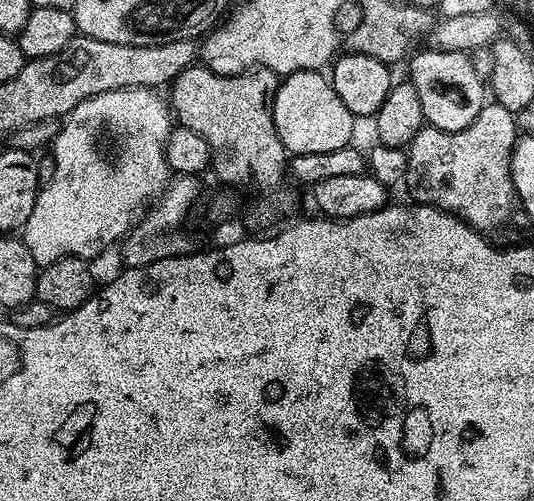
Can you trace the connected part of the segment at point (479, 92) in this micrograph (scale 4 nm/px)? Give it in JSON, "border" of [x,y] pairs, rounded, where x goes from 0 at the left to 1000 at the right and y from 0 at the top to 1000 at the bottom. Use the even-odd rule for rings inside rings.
{"border":[[[775,102],[764,122],[764,158],[785,186],[785,204],[792,204],[798,250],[826,263],[850,263],[882,251],[897,220],[912,206],[912,176],[903,146],[901,152],[893,146],[891,132],[869,104],[801,102]]]}

